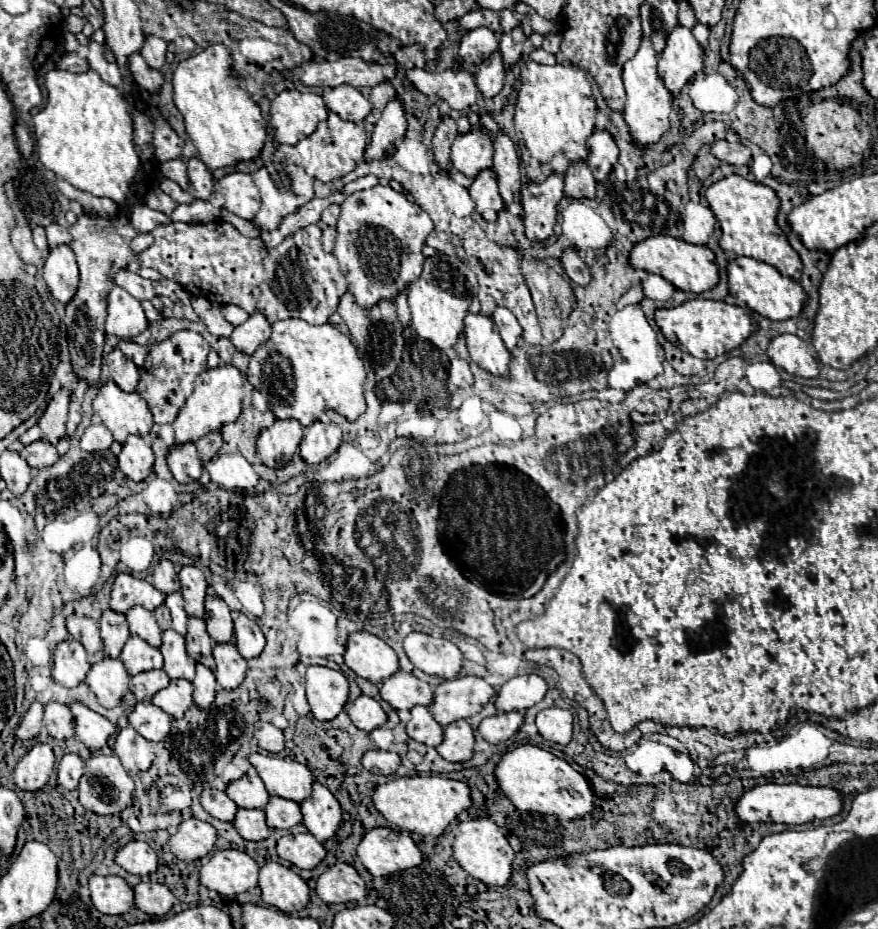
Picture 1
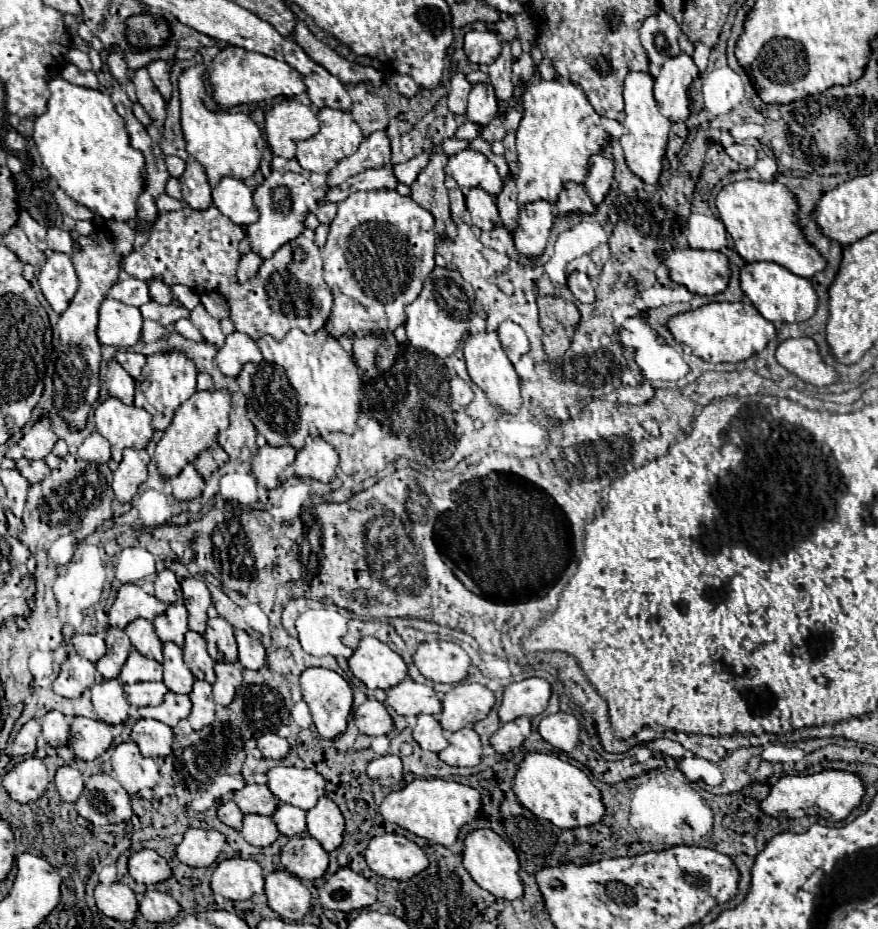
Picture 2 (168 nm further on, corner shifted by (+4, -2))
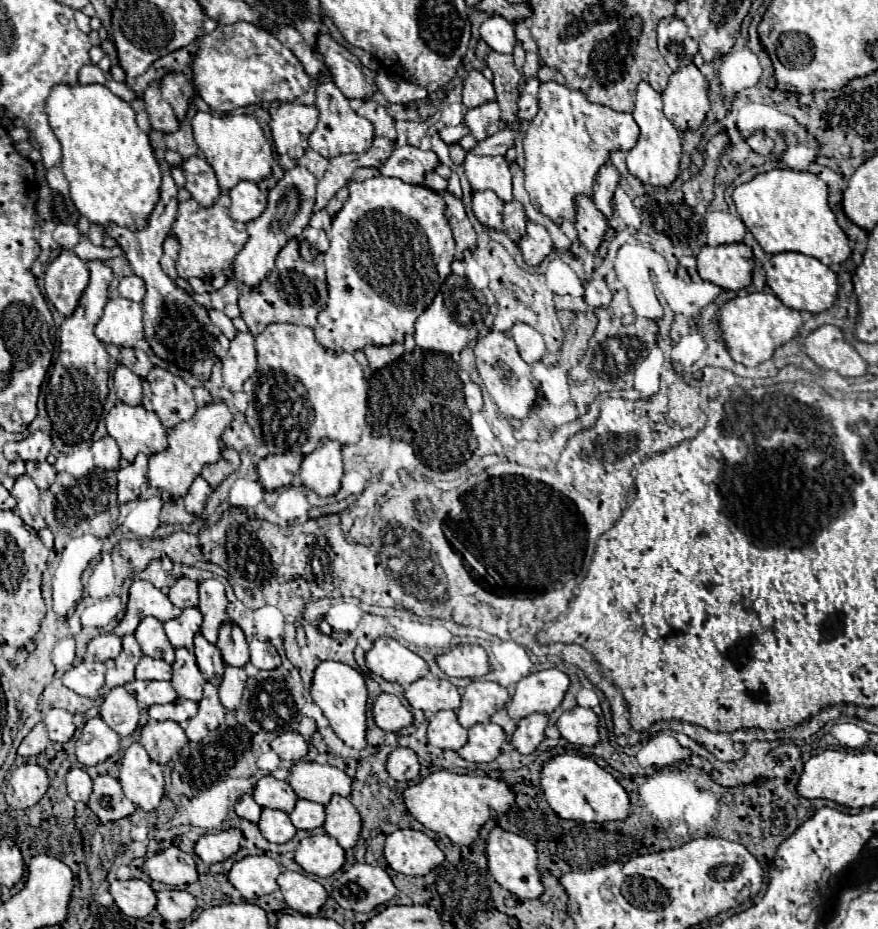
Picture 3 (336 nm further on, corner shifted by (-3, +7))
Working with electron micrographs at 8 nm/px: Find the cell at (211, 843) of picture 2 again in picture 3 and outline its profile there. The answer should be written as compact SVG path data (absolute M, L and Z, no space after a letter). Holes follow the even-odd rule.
M235 828L217 832L217 834L203 834L195 842L195 854L207 864L223 862L225 858L233 856L239 850L241 838L243 838L241 830L235 830Z

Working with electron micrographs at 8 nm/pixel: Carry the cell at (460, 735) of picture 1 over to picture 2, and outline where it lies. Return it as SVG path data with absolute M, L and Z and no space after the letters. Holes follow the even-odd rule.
M464 727L450 735L448 747L440 753L440 759L446 765L454 767L474 767L480 763L482 757L482 745L480 737L472 727Z

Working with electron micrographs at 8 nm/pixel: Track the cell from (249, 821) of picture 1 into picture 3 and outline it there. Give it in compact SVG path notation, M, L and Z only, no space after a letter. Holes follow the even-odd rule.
M263 808L261 812L261 820L259 820L259 830L261 834L269 840L269 842L277 842L283 844L287 840L291 840L295 836L295 826L291 824L287 812L283 810L271 810L271 808Z

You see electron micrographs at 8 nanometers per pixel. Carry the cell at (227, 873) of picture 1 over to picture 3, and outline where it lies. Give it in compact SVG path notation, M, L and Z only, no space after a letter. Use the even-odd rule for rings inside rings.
M261 854L261 856L245 856L237 860L229 872L229 882L241 892L245 900L259 898L265 894L271 894L277 890L277 876L279 866L273 858Z

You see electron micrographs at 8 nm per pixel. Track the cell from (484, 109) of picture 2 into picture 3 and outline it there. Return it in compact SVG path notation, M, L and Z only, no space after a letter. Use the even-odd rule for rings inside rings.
M485 102L477 108L467 110L465 124L469 126L471 134L477 140L485 140L487 136L491 136L499 130L499 104L497 102Z

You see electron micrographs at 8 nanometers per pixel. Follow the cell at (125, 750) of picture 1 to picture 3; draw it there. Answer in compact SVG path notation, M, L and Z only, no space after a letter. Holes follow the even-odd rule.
M139 742L125 750L119 782L125 796L143 810L155 810L163 798L163 766L151 760Z

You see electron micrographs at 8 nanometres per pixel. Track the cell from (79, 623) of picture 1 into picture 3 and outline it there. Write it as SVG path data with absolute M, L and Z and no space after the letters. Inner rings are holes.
M113 632L99 634L87 644L87 654L99 662L115 658L115 656L119 656L119 652L121 652L121 638Z

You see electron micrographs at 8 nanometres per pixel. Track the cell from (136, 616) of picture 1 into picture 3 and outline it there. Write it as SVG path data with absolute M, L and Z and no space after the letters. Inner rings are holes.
M153 616L143 618L135 630L135 638L137 638L143 654L153 656L153 658L161 658L161 660L173 664L175 654L173 654L173 646L169 644L169 638L165 636L163 622L159 622Z

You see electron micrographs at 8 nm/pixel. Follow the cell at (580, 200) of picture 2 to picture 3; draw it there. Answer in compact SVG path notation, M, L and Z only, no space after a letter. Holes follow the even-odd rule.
M575 196L575 228L579 232L579 240L587 246L589 252L597 252L605 228L607 228L607 218L597 210L595 202L591 200L591 196Z

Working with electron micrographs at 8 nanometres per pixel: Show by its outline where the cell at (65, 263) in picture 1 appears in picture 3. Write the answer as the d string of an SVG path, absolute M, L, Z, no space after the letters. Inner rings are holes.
M63 250L45 272L45 294L49 302L63 314L69 316L81 298L89 282L87 262L83 262L73 250Z

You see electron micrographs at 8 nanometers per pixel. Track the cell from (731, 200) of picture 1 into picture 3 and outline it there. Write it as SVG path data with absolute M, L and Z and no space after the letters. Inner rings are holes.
M775 168L737 186L731 196L743 224L767 254L801 252L817 258L825 266L833 266L845 262L853 250L853 244L841 232L829 210L827 184L811 172Z

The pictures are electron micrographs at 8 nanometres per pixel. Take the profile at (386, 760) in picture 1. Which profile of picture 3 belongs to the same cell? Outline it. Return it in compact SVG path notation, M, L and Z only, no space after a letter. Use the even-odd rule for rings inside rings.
M395 748L387 756L387 772L397 782L409 782L417 778L419 766L417 766L417 754L411 748Z

